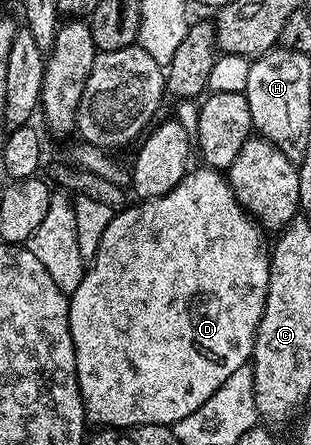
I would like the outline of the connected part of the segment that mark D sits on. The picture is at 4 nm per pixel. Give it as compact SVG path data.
M200 165L197 171L189 170L180 181L164 196L136 201L133 207L125 206L112 215L113 219L104 227L100 240L96 243L96 256L91 256L90 266L82 277L82 285L68 300L68 320L70 337L74 341L76 376L78 389L82 393L84 413L89 424L101 427L141 427L142 425L162 425L167 427L182 417L190 417L198 405L202 405L232 376L242 369L252 358L256 330L262 313L266 309L266 293L270 281L269 248L264 247L265 232L259 223L244 210L232 192L232 186L219 170Z

